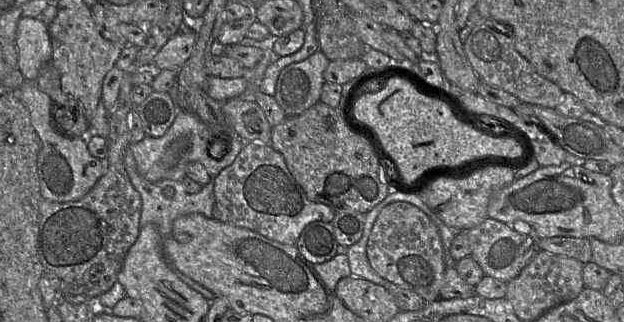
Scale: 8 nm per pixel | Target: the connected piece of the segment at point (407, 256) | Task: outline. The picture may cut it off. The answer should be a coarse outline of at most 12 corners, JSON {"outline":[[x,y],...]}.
{"outline":[[385,206],[366,255],[426,303],[446,270],[438,228],[418,207]]}

